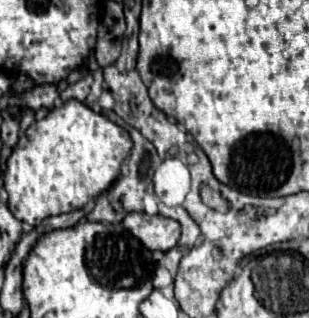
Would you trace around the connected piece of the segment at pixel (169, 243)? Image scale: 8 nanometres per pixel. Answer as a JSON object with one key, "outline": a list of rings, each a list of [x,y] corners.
{"outline":[[[132,212],[124,218],[124,228],[130,230],[148,250],[170,250],[180,240],[180,222],[166,216],[148,216],[144,212]]]}

